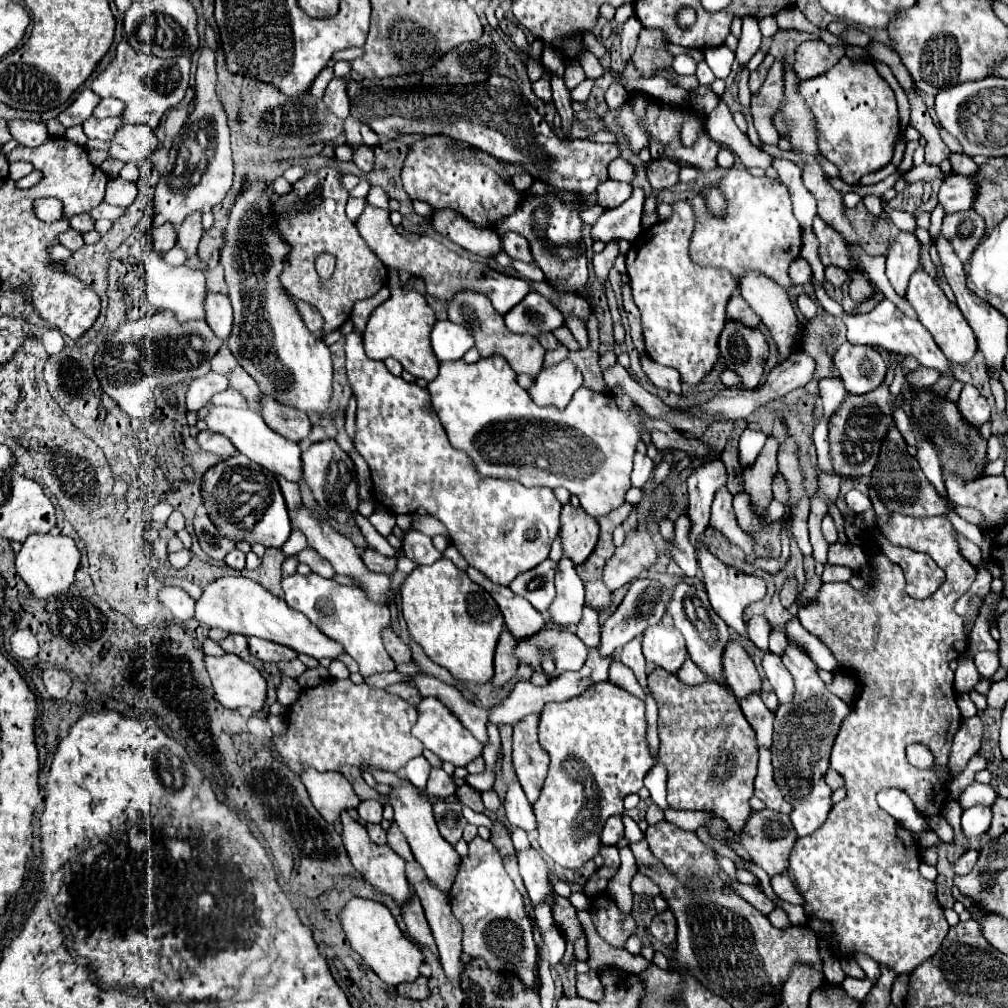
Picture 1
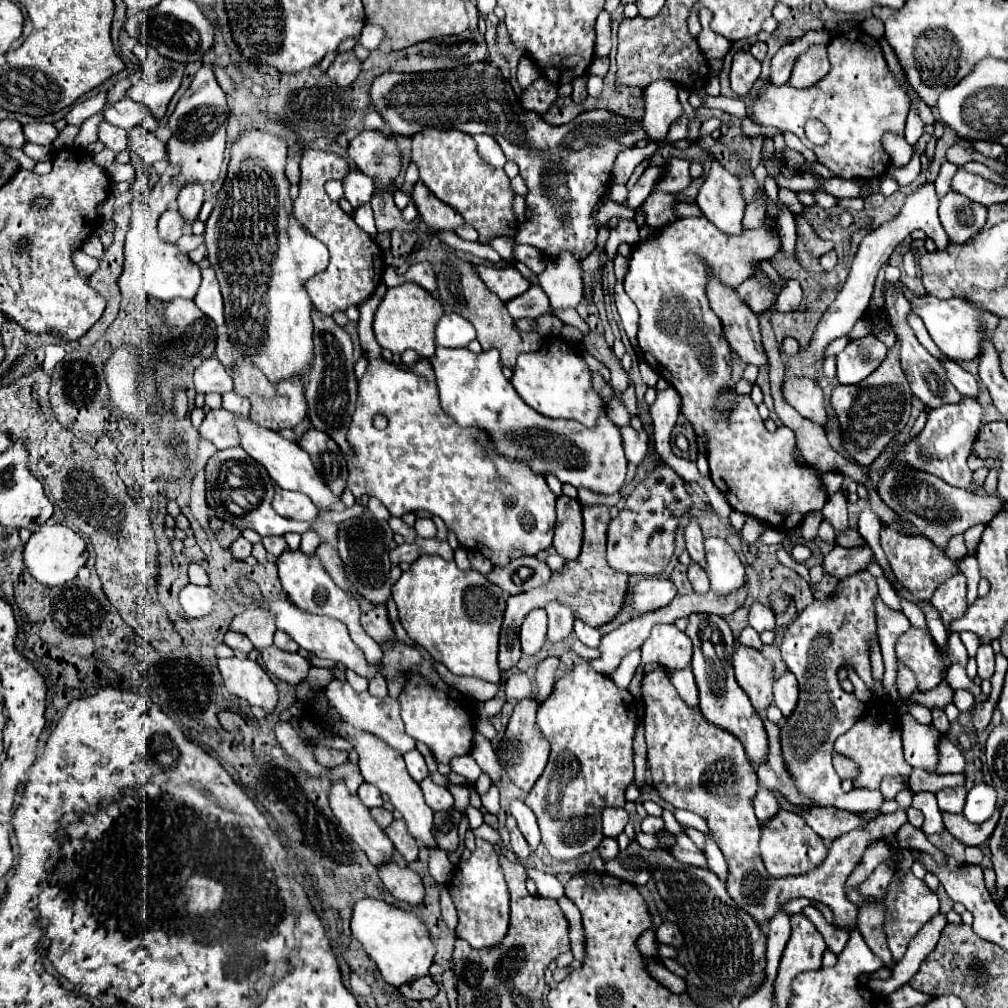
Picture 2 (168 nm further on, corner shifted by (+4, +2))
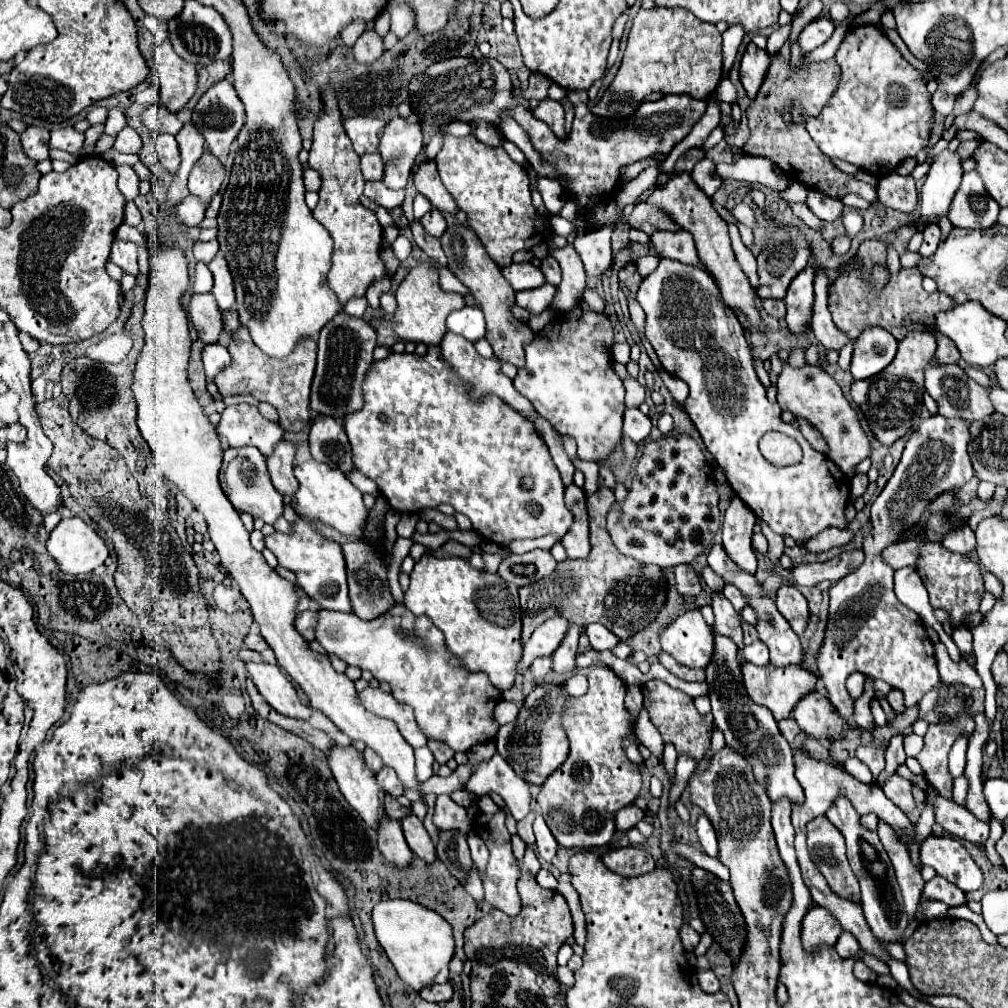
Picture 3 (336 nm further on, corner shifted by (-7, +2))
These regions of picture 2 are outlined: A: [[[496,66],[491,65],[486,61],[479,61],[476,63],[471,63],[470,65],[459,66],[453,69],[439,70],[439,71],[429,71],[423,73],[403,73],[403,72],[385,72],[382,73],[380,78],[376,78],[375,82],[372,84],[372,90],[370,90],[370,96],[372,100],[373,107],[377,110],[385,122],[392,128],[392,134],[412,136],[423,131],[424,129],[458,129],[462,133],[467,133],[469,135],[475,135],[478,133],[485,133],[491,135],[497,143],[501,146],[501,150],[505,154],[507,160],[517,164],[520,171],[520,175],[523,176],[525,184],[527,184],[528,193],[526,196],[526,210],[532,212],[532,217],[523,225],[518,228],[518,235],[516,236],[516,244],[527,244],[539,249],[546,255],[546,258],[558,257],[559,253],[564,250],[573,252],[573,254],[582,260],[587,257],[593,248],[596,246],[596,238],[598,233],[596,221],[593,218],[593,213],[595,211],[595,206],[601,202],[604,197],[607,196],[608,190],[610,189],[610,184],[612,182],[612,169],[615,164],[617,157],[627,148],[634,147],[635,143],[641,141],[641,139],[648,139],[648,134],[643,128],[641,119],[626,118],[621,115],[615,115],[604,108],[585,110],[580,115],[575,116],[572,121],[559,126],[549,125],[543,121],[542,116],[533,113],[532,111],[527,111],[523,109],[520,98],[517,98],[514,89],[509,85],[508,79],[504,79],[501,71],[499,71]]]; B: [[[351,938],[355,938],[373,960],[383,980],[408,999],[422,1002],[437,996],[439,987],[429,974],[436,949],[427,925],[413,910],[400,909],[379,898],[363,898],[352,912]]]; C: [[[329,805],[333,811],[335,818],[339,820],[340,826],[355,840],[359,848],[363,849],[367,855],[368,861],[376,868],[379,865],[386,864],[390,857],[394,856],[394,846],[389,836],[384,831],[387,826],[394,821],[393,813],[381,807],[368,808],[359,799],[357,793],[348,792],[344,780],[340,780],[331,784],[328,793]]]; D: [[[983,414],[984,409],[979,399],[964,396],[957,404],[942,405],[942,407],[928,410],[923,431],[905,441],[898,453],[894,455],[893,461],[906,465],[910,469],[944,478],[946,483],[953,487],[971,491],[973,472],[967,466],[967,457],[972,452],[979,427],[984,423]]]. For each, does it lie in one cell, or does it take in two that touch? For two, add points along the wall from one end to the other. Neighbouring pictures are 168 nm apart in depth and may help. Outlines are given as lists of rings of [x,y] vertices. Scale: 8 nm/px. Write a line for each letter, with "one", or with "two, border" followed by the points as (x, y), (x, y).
A: one
B: two, border (429, 975), (419, 976), (397, 987)
C: two, border (370, 808), (370, 814), (383, 830)
D: one

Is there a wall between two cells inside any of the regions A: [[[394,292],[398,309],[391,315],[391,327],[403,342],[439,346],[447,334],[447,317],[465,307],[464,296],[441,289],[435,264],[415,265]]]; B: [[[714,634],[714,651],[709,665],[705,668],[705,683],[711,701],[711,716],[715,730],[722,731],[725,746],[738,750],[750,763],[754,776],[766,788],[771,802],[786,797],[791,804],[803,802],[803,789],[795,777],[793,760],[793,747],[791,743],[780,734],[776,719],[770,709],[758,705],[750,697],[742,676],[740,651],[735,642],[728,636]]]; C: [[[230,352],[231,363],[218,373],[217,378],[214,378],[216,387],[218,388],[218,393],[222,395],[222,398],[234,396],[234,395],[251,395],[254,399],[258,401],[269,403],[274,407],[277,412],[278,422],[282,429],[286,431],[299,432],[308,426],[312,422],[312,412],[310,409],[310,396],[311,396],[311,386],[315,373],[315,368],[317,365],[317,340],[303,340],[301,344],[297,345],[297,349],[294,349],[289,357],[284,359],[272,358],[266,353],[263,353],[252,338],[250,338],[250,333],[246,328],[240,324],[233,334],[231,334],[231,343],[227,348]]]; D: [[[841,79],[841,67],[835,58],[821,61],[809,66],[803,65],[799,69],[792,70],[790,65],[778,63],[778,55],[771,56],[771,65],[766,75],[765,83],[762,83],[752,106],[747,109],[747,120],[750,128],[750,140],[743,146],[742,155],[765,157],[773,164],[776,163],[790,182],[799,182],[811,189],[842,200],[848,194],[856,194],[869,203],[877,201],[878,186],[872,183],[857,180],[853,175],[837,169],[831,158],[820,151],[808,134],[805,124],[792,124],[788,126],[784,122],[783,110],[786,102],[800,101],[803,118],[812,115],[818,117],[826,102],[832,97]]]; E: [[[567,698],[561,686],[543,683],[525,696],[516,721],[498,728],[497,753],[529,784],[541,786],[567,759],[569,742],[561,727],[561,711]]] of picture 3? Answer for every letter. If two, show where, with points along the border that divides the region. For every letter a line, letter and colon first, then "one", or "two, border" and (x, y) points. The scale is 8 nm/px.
A: one
B: one
C: one
D: one
E: one

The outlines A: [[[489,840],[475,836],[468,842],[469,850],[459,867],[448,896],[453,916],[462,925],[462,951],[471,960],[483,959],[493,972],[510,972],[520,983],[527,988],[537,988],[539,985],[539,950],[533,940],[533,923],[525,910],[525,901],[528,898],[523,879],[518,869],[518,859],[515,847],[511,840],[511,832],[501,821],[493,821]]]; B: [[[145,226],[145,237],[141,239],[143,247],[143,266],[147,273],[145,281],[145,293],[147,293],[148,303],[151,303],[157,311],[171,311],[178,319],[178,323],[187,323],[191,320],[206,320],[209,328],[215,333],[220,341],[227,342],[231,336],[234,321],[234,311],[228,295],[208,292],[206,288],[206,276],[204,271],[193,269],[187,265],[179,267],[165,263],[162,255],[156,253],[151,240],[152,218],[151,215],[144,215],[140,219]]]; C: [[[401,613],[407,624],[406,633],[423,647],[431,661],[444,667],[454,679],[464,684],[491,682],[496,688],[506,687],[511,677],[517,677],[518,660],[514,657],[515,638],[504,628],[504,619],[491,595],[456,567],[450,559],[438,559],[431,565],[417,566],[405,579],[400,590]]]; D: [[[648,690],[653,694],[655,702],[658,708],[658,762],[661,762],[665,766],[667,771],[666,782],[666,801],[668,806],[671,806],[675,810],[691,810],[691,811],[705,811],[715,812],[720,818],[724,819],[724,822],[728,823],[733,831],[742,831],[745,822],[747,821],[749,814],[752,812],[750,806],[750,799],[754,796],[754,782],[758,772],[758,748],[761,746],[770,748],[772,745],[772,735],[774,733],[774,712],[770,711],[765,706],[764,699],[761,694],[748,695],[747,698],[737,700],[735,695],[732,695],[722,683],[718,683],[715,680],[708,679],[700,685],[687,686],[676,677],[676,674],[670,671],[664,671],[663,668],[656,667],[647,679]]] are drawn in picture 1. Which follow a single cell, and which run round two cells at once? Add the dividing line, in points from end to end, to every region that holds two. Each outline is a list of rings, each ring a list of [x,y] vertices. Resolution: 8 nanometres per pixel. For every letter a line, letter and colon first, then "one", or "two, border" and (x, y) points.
A: two, border (490, 840), (501, 857), (508, 877), (525, 900)
B: two, border (207, 291), (203, 299), (203, 310), (206, 319)
C: two, border (504, 628), (500, 632), (493, 653), (493, 676), (491, 681)
D: two, border (739, 700), (741, 712), (754, 730), (758, 747)

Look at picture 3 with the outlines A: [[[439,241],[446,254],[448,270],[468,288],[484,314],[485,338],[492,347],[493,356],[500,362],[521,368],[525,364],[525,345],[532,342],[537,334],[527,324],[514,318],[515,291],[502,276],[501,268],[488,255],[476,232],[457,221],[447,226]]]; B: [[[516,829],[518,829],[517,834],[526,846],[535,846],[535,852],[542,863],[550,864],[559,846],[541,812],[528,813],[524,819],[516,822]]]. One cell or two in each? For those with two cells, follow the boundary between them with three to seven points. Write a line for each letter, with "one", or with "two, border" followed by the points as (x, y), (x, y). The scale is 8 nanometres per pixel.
A: one
B: two, border (535, 812), (532, 822), (535, 845)

